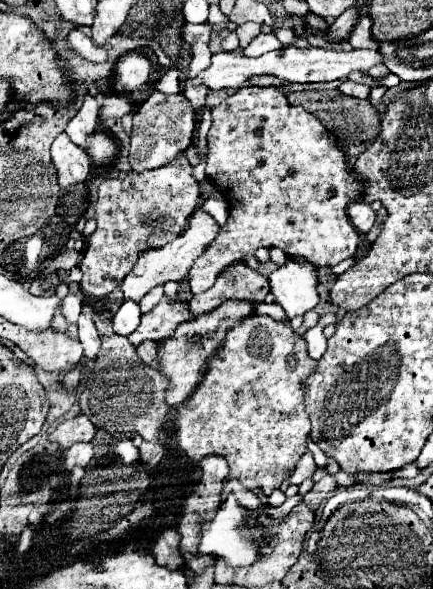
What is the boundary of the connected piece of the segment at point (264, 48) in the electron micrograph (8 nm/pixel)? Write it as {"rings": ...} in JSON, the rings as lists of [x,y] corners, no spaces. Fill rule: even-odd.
{"rings":[[[261,33],[261,35],[257,35],[257,37],[249,43],[247,49],[243,49],[243,53],[245,53],[247,57],[259,57],[259,55],[263,55],[263,53],[267,53],[267,51],[281,49],[281,47],[283,47],[283,43],[275,37],[275,33]]]}

